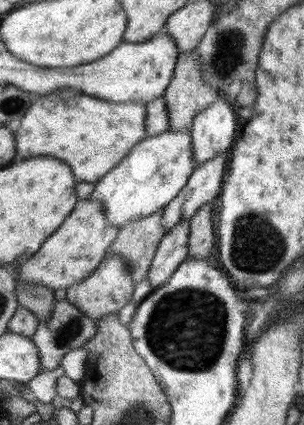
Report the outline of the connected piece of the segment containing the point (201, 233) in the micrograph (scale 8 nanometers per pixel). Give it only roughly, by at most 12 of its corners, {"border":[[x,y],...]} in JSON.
{"border":[[211,204],[190,218],[189,259],[205,259],[216,237]]}

